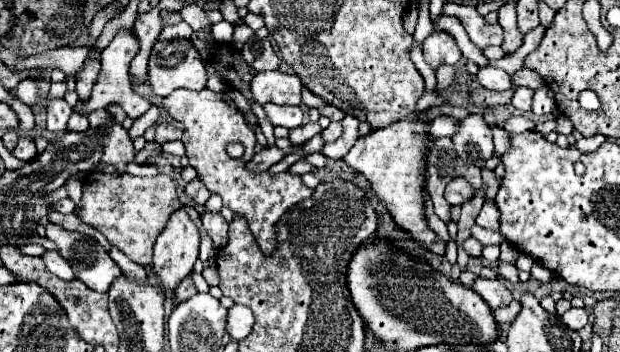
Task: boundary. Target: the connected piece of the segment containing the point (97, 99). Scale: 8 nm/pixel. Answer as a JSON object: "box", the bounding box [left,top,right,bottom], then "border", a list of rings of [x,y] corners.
{"box":[75,31,151,119],"border":[[[121,31],[115,35],[115,39],[103,49],[103,55],[101,55],[101,73],[93,85],[93,91],[91,91],[91,97],[85,101],[85,105],[75,105],[75,113],[81,113],[81,115],[89,115],[93,111],[97,111],[97,107],[107,107],[109,103],[117,103],[123,107],[123,111],[131,117],[131,119],[137,119],[141,117],[149,107],[151,103],[147,99],[143,99],[141,95],[137,95],[133,89],[131,89],[131,81],[129,81],[129,63],[131,59],[135,57],[135,53],[139,51],[139,41],[131,35],[131,31]]]}

